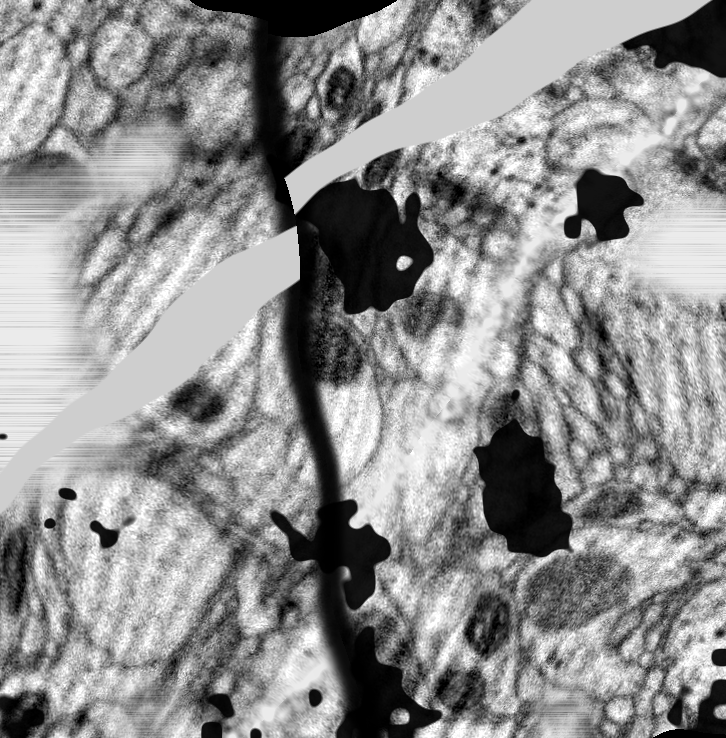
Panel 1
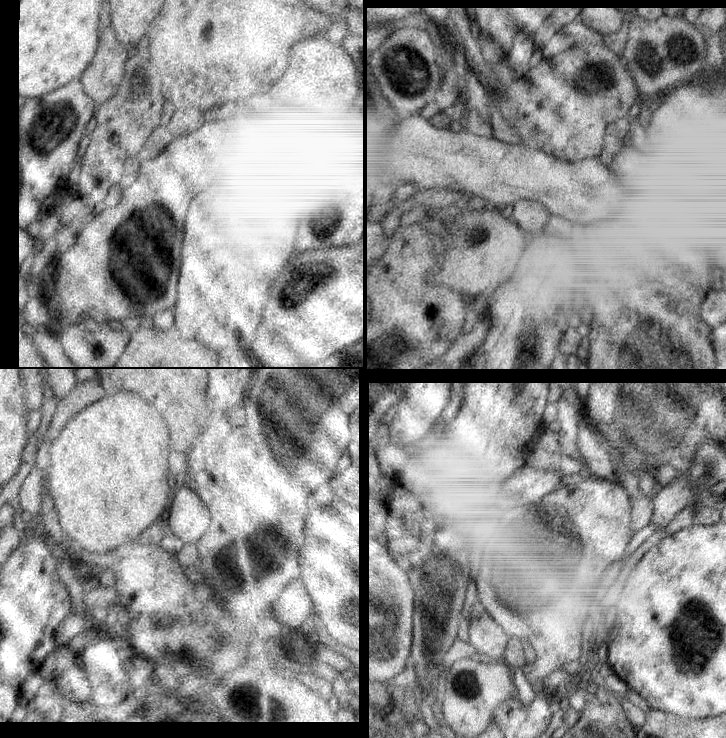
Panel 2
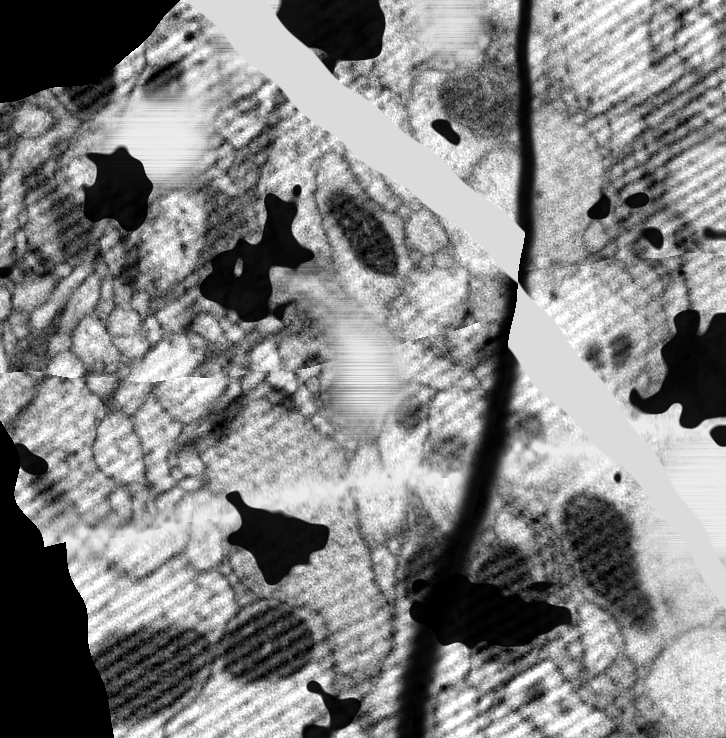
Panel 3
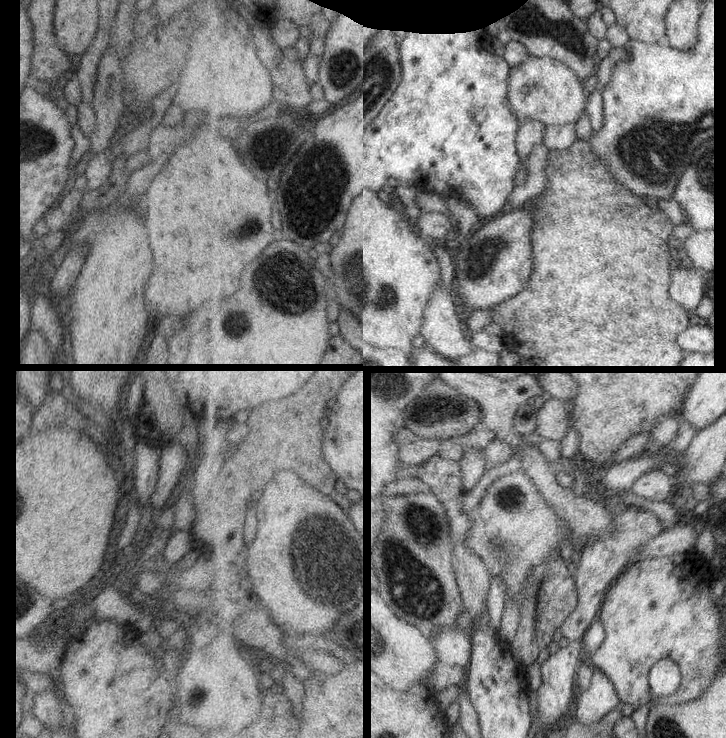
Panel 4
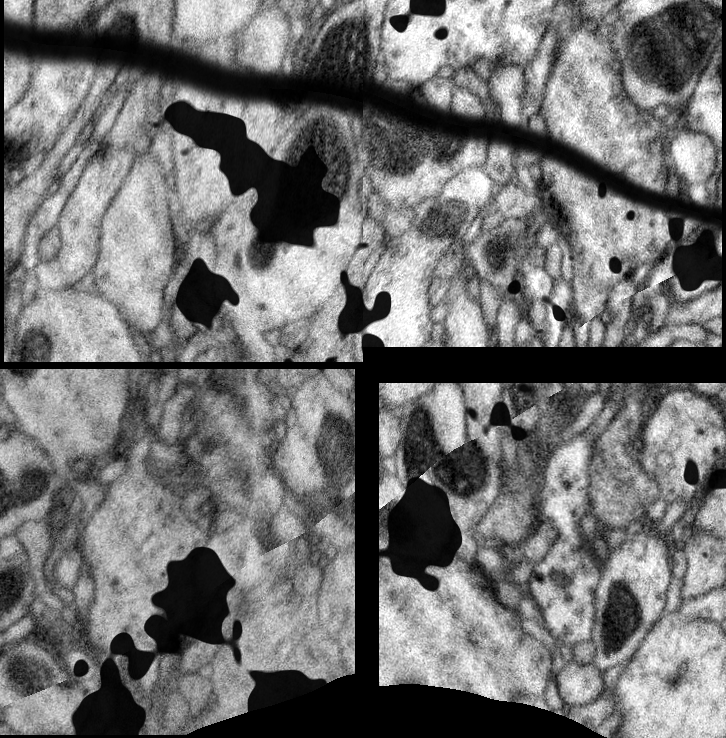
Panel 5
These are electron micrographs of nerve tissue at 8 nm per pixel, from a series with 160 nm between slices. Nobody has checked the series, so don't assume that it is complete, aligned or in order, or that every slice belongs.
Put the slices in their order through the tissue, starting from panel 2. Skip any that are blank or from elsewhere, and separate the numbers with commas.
2, 1, 4, 5, 3

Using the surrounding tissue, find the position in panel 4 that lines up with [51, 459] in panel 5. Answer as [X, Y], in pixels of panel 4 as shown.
[21, 588]

